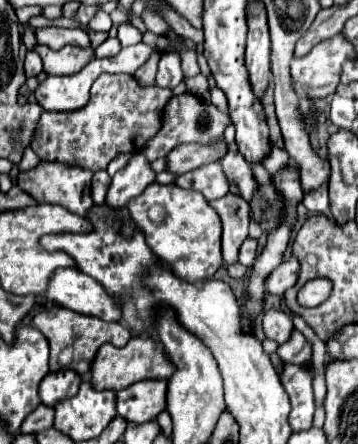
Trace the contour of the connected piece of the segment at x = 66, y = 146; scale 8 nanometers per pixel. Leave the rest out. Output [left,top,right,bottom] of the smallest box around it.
[31,74,171,172]

